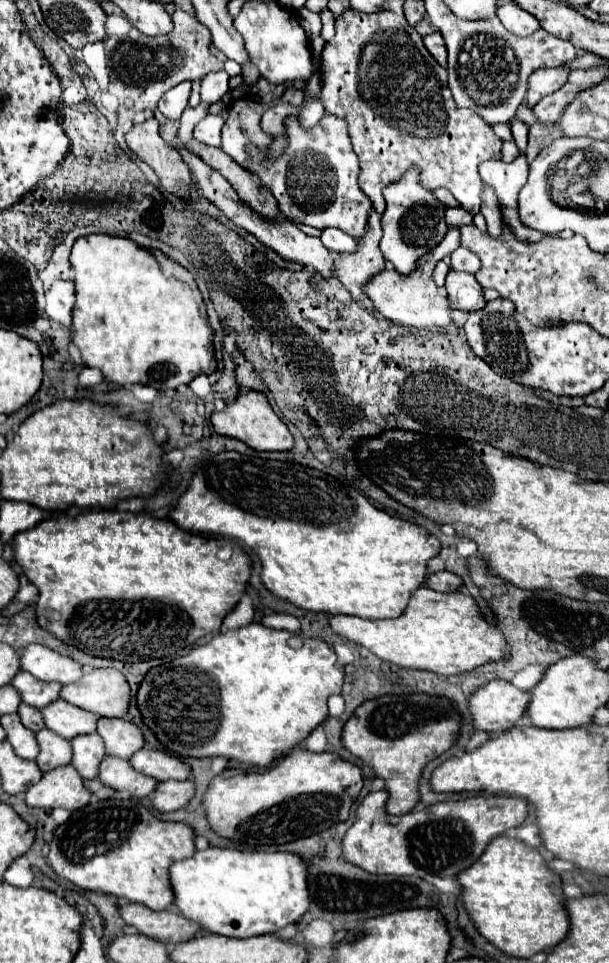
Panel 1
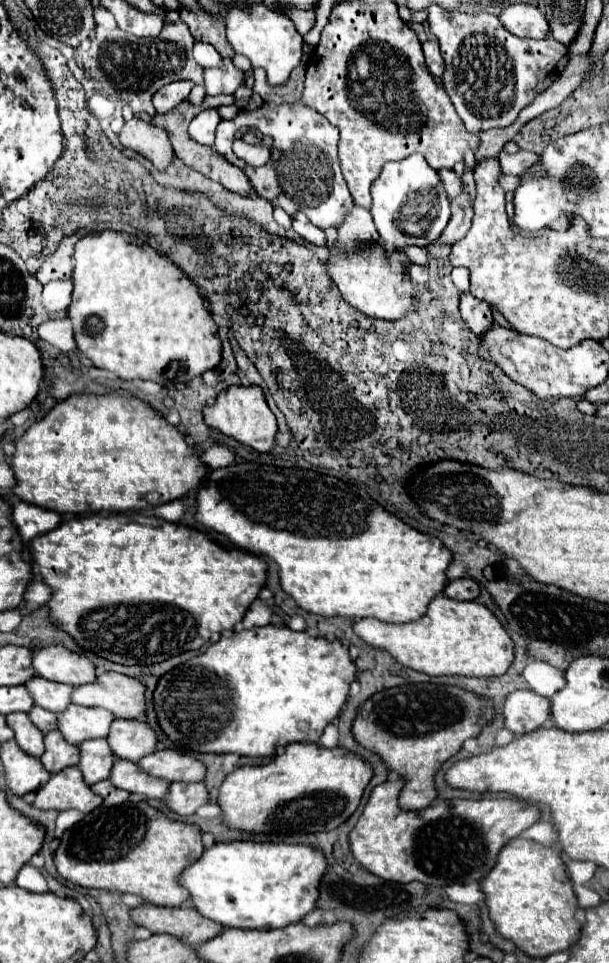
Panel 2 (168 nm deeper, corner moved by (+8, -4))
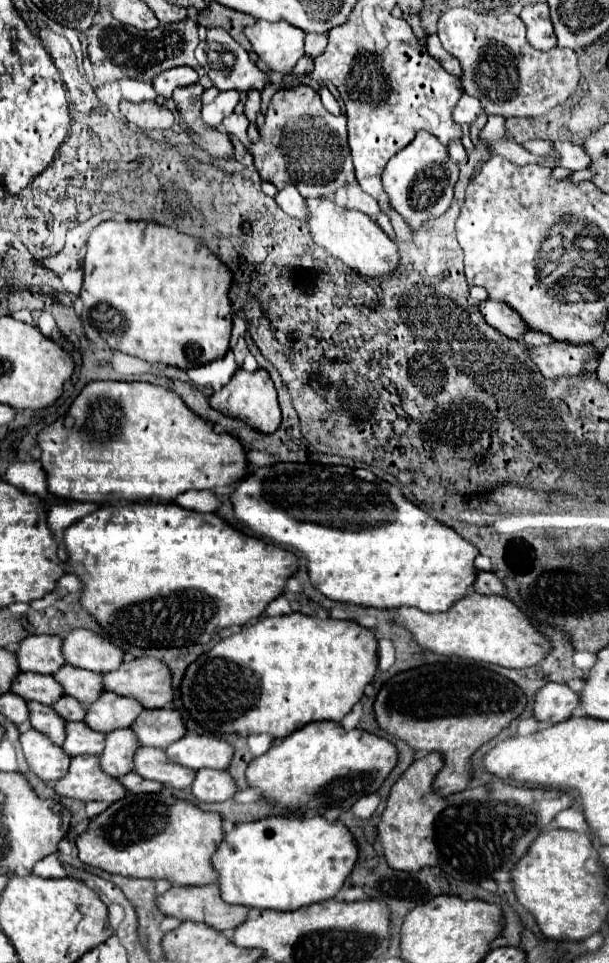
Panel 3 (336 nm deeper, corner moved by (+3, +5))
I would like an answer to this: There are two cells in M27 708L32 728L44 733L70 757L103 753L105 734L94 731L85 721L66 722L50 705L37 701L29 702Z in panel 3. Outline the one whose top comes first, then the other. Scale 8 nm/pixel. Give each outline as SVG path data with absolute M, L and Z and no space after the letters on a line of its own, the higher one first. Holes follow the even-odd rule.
M37 701L29 702L29 720L32 728L44 733L54 744L61 746L66 739L66 720L55 712L50 705L44 705Z
M85 721L66 722L66 739L61 748L70 757L103 753L105 734L94 731Z

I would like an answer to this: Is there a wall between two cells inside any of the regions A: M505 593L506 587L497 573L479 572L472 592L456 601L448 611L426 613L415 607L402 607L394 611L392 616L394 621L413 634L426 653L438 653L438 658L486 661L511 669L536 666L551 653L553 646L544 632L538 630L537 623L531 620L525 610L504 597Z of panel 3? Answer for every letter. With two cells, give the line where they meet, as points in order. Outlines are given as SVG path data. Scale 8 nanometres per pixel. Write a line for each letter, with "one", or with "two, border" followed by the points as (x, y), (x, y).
A: two, border (472, 591), (482, 594), (500, 594), (502, 596)

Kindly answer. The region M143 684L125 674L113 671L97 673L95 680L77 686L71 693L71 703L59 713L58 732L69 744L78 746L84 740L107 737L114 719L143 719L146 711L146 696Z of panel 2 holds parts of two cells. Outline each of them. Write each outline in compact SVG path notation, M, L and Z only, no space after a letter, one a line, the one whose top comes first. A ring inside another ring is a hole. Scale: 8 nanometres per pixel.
M113 671L97 673L95 680L77 686L71 693L71 703L88 708L103 708L113 714L114 719L143 719L146 711L146 696L143 684L125 674Z
M69 703L58 715L56 730L69 744L78 746L84 740L107 737L113 720L113 714L103 708Z

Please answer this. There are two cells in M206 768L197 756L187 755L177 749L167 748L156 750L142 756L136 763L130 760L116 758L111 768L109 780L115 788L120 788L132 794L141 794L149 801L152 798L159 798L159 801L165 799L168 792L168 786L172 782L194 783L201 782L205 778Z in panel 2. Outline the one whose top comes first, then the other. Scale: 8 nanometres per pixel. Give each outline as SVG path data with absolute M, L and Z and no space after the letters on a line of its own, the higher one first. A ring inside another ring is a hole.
M177 749L156 750L138 759L136 764L146 774L167 782L201 782L206 768L197 756L187 755Z
M116 758L109 780L115 788L132 794L141 794L149 801L153 801L152 798L164 800L170 786L170 782L143 772L138 764L120 758Z

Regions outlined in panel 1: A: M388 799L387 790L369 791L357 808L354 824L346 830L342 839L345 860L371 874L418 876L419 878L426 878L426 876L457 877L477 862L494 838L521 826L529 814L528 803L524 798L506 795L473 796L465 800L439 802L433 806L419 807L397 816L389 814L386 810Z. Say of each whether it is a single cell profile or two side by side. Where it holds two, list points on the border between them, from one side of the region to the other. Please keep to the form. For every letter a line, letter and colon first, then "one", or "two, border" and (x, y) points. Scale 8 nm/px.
A: one

